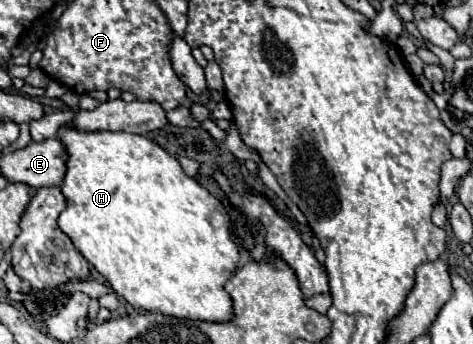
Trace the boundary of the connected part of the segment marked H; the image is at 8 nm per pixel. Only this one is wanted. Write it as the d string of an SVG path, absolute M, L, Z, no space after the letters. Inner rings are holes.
M60 126L58 140L64 144L64 150L68 154L66 158L66 176L62 182L62 194L66 198L66 210L58 216L60 230L72 240L72 244L80 250L80 254L108 280L112 290L124 298L128 304L132 304L138 310L146 312L162 312L176 318L188 318L188 320L208 320L208 322L226 322L232 318L232 298L226 294L224 284L236 270L238 262L238 244L232 238L232 220L220 200L216 200L206 188L202 188L194 178L186 176L180 162L170 156L162 146L152 142L150 138L144 138L140 134L126 134L126 132L84 132L76 126Z

